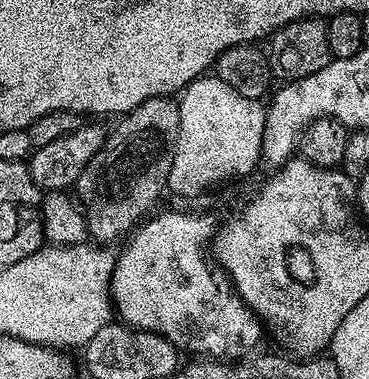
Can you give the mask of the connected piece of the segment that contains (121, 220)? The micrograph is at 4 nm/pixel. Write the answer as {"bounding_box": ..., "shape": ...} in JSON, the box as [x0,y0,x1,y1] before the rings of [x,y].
{"bounding_box":[75,96,179,243],"shape":[[[172,96],[152,97],[118,121],[121,122],[111,129],[104,147],[87,163],[75,186],[88,236],[97,243],[120,242],[150,214],[149,208],[160,199],[161,192],[166,192],[179,135],[178,102]]]}

